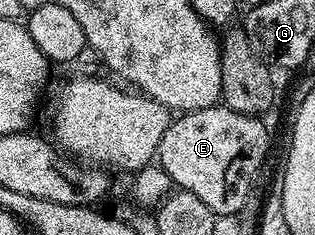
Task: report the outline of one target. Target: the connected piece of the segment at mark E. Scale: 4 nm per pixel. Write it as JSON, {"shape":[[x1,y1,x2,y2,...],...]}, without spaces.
{"shape":[[225,106,212,108,197,108,195,112,181,113,171,119,168,130,164,130,164,138,160,138,160,146,156,153,156,160,160,167,167,172,171,185,181,191,196,194,208,210,212,210,215,217,233,217,248,197,248,190,252,181,252,174,267,163,266,151,270,148,270,136,257,115,237,113]]}

